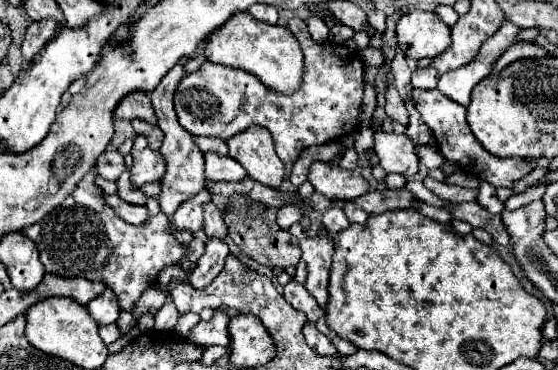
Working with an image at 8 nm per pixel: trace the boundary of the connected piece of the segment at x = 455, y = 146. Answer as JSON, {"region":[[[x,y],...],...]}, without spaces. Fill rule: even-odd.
{"region":[[[413,89],[411,93],[413,97],[413,103],[415,103],[415,109],[419,111],[421,119],[425,121],[425,125],[431,129],[431,133],[435,135],[435,141],[439,145],[439,151],[441,155],[447,159],[447,161],[453,161],[457,167],[461,169],[467,169],[471,171],[473,175],[477,175],[479,179],[485,179],[489,181],[493,187],[511,187],[513,181],[521,179],[523,175],[527,175],[533,167],[525,161],[525,159],[519,159],[519,157],[507,157],[507,159],[501,159],[501,157],[495,157],[491,153],[487,153],[479,141],[473,137],[467,121],[465,121],[465,107],[461,107],[459,103],[451,101],[449,97],[445,97],[443,93],[439,93],[437,89]]]}

